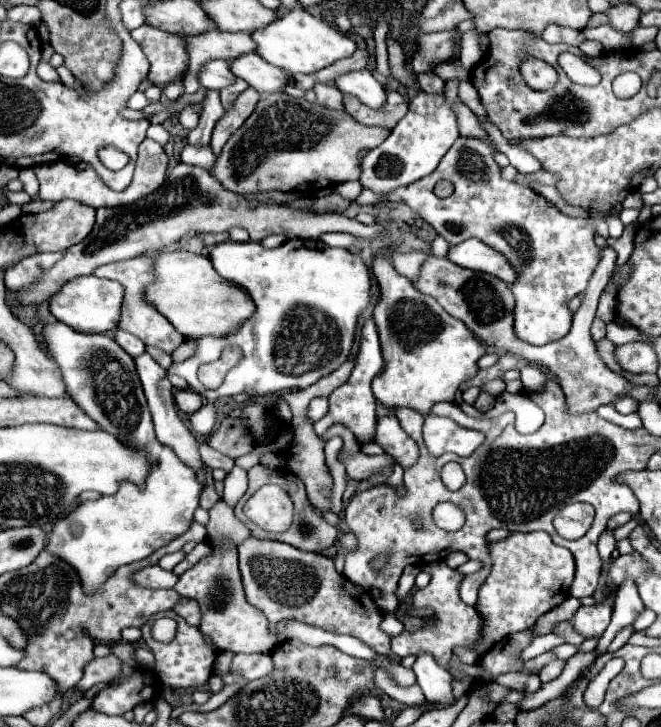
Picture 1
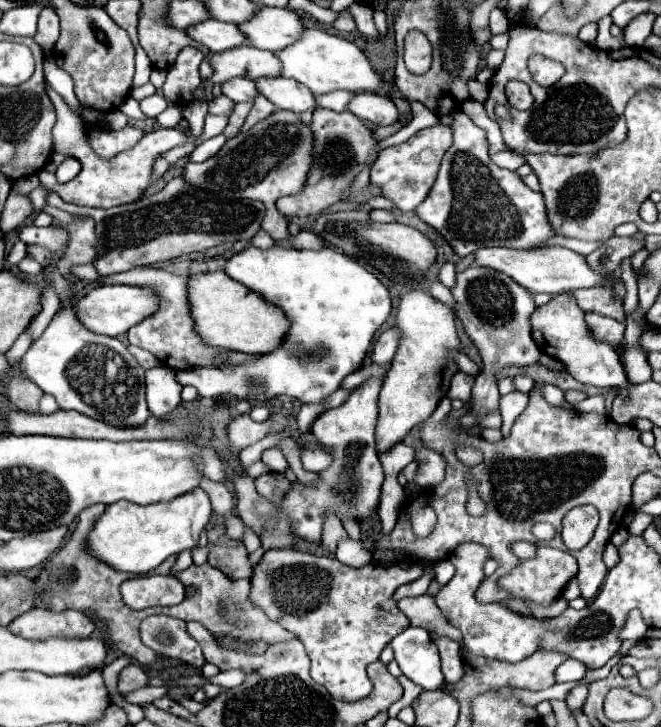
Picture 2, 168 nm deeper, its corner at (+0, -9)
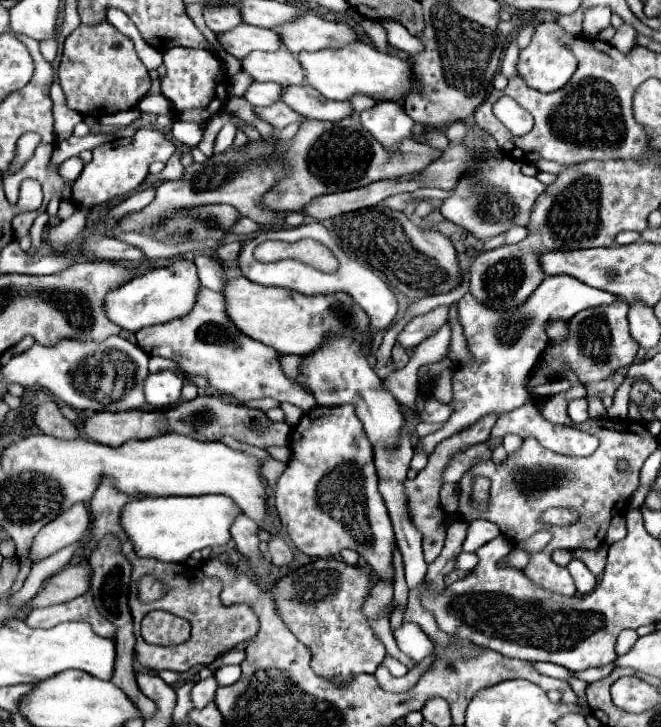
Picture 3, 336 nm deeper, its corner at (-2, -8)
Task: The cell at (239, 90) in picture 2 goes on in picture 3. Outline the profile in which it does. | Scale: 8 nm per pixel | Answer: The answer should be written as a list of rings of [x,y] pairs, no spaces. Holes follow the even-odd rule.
[[[252,83],[246,93],[244,99],[252,105],[252,107],[266,107],[272,105],[276,101],[280,101],[280,91],[282,87],[276,83]]]

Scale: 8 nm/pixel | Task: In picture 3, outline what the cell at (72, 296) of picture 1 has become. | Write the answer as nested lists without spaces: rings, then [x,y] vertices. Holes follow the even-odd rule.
[[[178,261],[172,267],[150,269],[148,273],[120,285],[118,289],[108,291],[104,297],[104,311],[112,323],[136,333],[142,327],[184,317],[192,309],[198,287],[200,281],[196,275],[196,265],[192,261]]]

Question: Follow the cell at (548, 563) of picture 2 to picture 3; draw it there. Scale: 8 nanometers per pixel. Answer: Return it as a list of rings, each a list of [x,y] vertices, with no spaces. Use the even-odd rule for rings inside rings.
[[[603,543],[596,551],[576,549],[572,551],[572,555],[574,555],[574,559],[577,558],[585,563],[588,569],[595,574],[595,576],[598,576],[604,571],[608,548],[609,545]]]

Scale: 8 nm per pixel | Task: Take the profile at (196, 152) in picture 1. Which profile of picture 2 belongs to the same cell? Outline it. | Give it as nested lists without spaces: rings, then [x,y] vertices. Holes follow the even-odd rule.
[[[218,134],[216,138],[206,140],[204,144],[200,144],[200,146],[190,154],[190,160],[192,160],[192,162],[204,162],[204,160],[212,158],[212,156],[224,146],[224,142],[226,142],[226,136],[224,136],[224,134]]]

